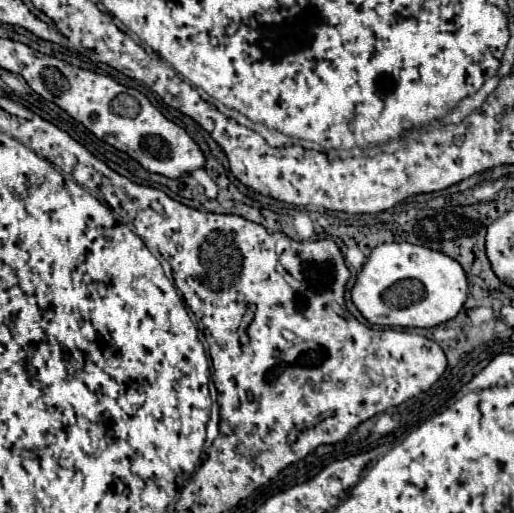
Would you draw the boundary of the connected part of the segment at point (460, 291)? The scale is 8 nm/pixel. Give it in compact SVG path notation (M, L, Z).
M401 241L383 243L371 251L351 295L357 309L373 325L437 327L461 311L467 291L467 275L459 261L441 251Z

